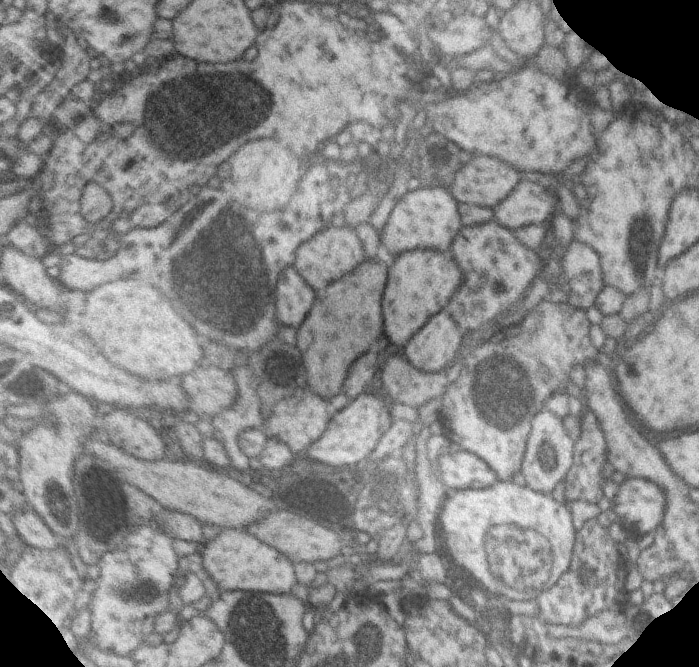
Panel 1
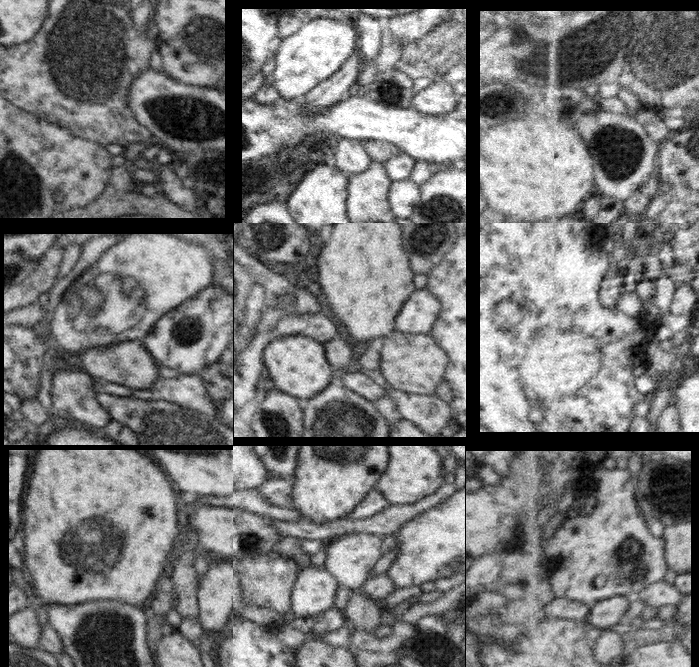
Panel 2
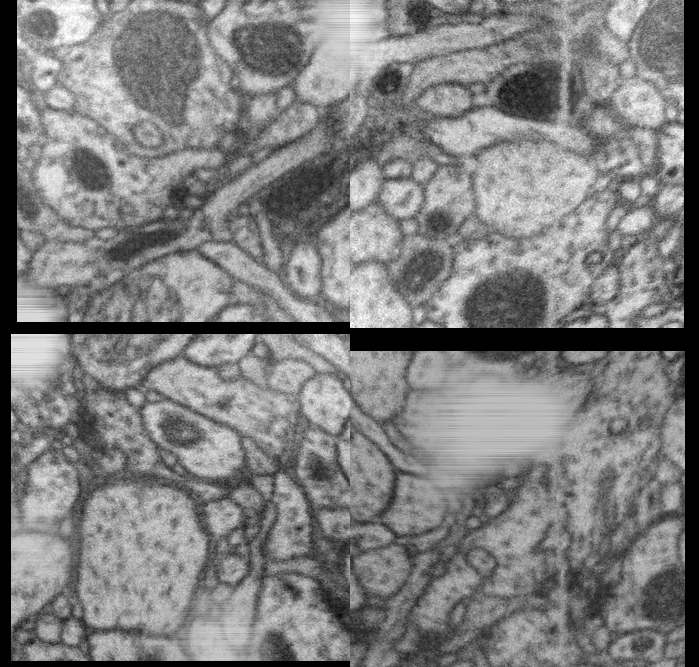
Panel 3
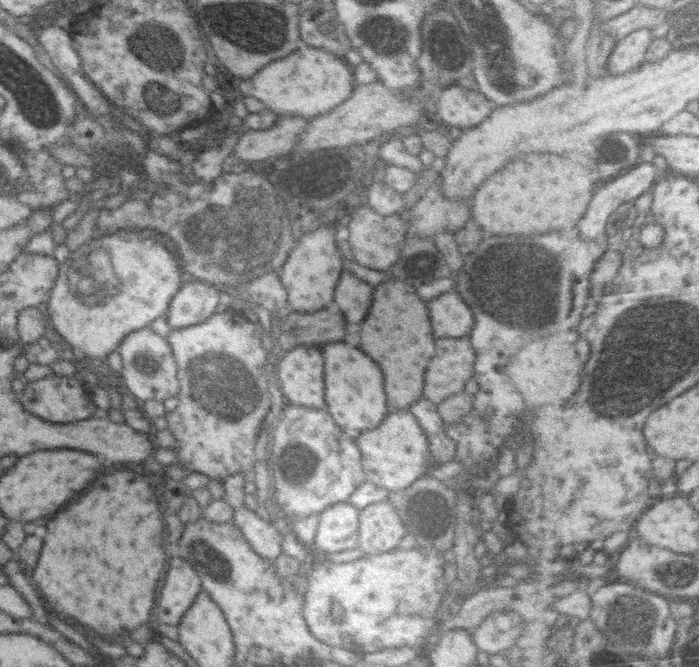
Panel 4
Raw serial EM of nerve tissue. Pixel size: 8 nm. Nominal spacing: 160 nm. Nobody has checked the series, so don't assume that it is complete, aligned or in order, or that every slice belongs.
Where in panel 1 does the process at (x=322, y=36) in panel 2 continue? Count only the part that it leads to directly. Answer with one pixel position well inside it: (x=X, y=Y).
(x=237, y=560)

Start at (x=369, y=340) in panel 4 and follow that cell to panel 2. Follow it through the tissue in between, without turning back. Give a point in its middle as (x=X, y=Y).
(x=366, y=276)

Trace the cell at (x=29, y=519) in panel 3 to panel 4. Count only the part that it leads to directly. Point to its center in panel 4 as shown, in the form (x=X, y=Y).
(x=57, y=399)

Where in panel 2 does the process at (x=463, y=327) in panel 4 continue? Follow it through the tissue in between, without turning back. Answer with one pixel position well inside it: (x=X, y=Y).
(x=419, y=314)

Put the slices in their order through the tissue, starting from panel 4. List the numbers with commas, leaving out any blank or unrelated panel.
4, 1, 3, 2

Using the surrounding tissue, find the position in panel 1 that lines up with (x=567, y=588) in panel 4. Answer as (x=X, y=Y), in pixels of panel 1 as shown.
(x=389, y=10)

